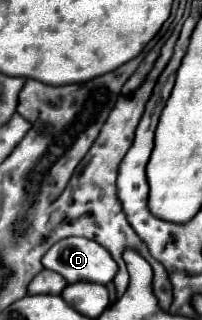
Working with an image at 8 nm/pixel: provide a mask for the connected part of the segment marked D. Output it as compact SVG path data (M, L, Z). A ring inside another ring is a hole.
M67 237L55 243L43 255L43 267L59 273L69 283L91 281L107 285L117 273L117 263L109 251L85 237Z

